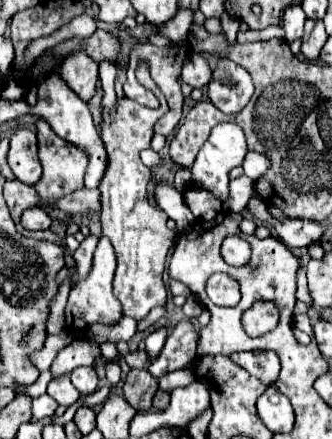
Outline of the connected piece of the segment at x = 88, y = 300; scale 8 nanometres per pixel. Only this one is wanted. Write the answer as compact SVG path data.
M101 237L97 251L95 251L91 277L87 277L87 281L83 281L83 285L75 285L69 293L65 317L67 317L67 325L75 325L75 333L83 333L91 323L117 323L123 317L123 313L119 309L119 299L111 291L115 267L117 267L117 261L115 261L113 245L107 237Z

